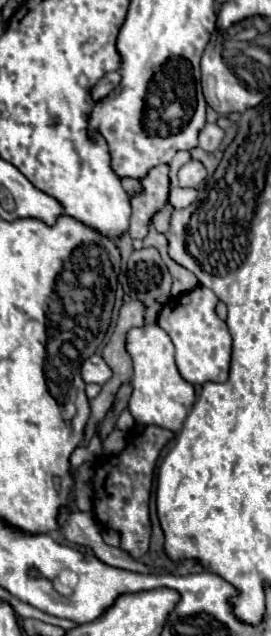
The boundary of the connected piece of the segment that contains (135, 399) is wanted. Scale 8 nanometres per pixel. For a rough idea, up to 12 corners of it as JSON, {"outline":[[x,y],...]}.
{"outline":[[160,325],[134,327],[128,411],[178,433],[194,387]]}

